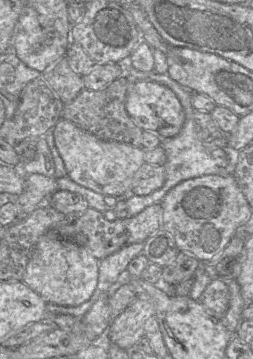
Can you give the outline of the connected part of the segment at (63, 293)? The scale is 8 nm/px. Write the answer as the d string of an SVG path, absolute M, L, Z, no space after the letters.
M47 233L38 240L33 250L23 282L48 304L77 306L88 301L96 290L99 261L83 246Z

